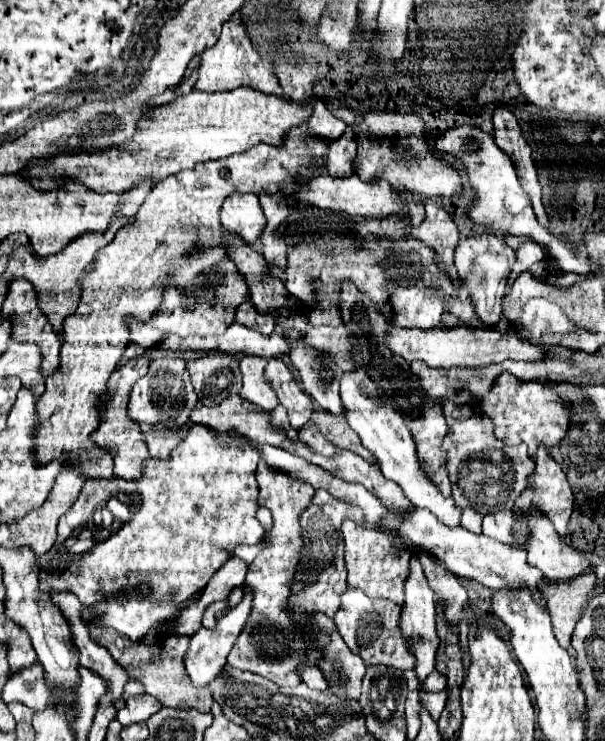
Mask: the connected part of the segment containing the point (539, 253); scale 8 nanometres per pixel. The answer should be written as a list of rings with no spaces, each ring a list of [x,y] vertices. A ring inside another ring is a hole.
[[[529,240],[525,246],[521,246],[517,250],[517,260],[515,260],[511,276],[519,276],[521,272],[527,272],[535,262],[541,262],[541,260],[545,260],[543,248],[539,244],[535,244],[533,240]]]

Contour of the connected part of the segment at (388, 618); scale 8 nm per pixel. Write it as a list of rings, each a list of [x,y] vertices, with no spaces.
[[[347,588],[341,596],[341,610],[337,612],[337,616],[333,620],[337,624],[339,634],[343,636],[345,644],[349,646],[349,650],[355,652],[357,656],[361,656],[367,666],[383,664],[383,666],[391,666],[395,670],[405,672],[405,670],[415,668],[415,658],[407,650],[407,642],[399,628],[401,610],[403,610],[401,606],[397,606],[389,600],[371,600],[361,590]]]

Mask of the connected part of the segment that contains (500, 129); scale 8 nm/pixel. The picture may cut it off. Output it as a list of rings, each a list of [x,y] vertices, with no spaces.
[[[505,108],[495,110],[493,126],[495,126],[495,132],[493,132],[495,144],[515,164],[519,182],[521,182],[523,190],[529,194],[529,198],[533,202],[533,210],[537,214],[537,220],[541,220],[541,224],[545,224],[545,228],[551,230],[547,212],[541,204],[541,186],[537,182],[537,170],[535,170],[535,164],[533,164],[533,158],[531,158],[531,148],[529,148],[527,140],[523,138],[523,130],[519,128],[515,116]]]

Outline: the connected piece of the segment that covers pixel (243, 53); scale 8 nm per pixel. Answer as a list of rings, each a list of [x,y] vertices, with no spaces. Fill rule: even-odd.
[[[235,12],[229,20],[223,24],[223,32],[213,48],[207,48],[201,54],[201,68],[199,68],[199,78],[195,82],[195,90],[201,92],[227,92],[235,90],[239,86],[251,86],[257,88],[265,94],[281,94],[279,80],[269,64],[263,64],[259,52],[251,44],[241,12]]]

